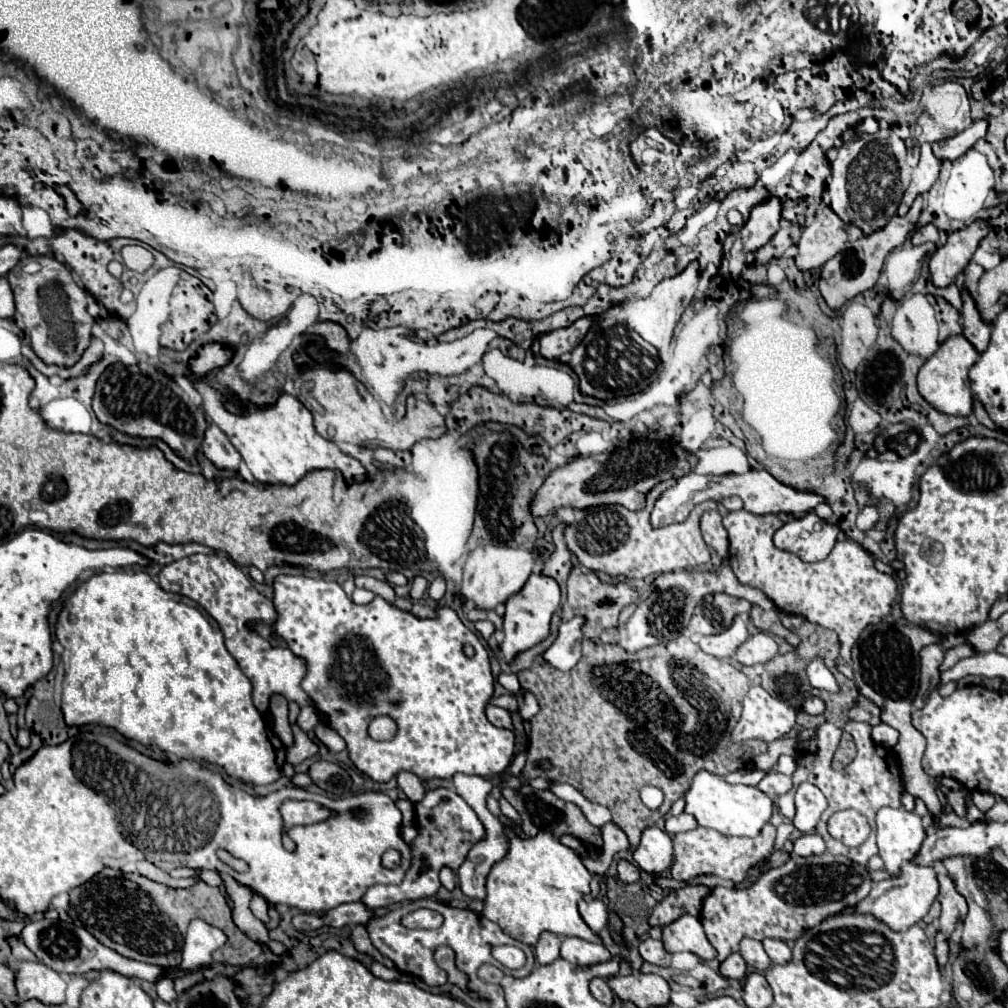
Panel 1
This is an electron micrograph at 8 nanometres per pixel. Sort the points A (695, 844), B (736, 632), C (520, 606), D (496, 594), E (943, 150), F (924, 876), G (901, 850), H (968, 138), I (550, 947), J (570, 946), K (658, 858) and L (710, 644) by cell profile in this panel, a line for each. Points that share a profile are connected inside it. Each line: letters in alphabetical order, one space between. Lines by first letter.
A
B L
C
D
E H
F
G
I
J
K

